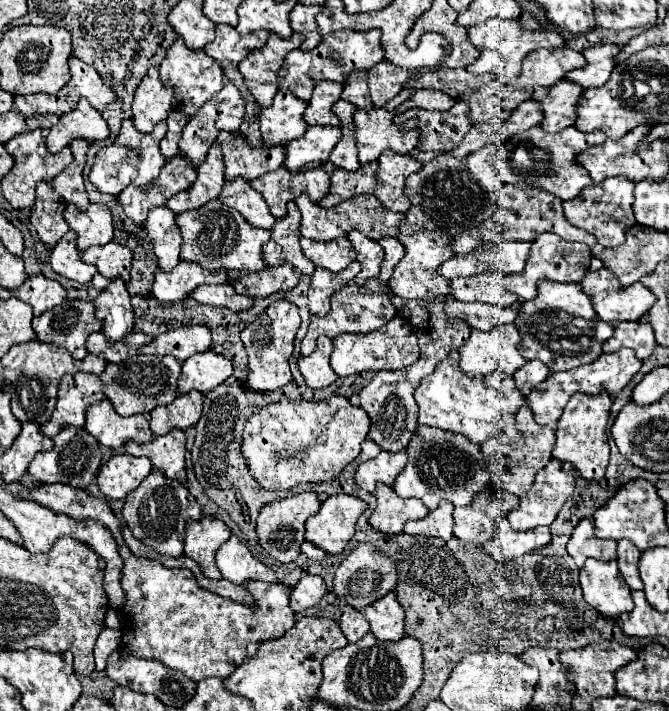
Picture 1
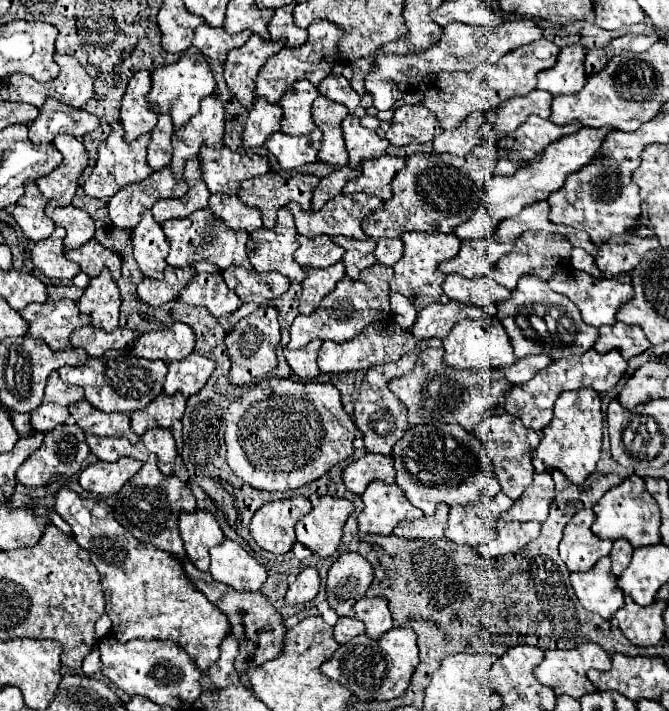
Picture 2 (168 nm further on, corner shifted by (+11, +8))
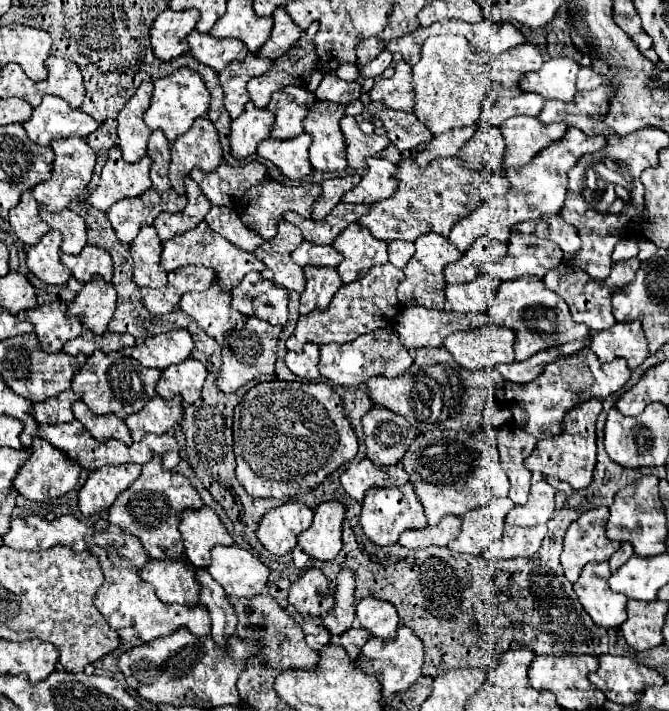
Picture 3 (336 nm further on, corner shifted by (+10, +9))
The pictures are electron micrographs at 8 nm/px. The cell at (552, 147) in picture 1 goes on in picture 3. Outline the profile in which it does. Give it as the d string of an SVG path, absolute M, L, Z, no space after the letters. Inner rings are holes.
M516 115L512 119L506 119L500 129L506 141L504 167L524 167L548 143L562 139L568 125L566 123L544 125L536 117Z

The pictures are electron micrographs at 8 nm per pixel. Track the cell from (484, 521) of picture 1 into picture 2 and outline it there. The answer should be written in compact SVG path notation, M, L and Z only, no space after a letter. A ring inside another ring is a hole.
M501 492L495 500L481 500L473 506L451 506L445 538L449 538L455 544L465 544L471 548L495 540L495 522L499 514L505 512L511 504L513 500L509 500Z

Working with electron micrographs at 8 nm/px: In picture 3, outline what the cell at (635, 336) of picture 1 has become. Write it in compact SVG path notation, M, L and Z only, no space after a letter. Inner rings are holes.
M616 323L608 331L598 331L590 339L590 349L598 355L602 363L612 361L614 357L624 357L628 367L638 367L650 353L644 339L642 323Z

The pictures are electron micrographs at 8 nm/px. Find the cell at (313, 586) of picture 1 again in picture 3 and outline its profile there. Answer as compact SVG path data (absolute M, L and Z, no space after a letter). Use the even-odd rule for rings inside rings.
M308 569L302 577L298 577L290 585L288 601L300 613L312 613L318 617L326 617L326 613L334 605L334 597L328 589L328 581L320 569Z

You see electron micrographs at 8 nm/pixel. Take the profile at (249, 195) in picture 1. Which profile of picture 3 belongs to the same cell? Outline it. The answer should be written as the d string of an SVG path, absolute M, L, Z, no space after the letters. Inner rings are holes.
M212 207L206 215L206 221L216 233L224 235L230 243L248 253L254 253L254 249L264 241L260 235L254 235L254 229L246 227L246 223L242 223L238 213L230 207Z

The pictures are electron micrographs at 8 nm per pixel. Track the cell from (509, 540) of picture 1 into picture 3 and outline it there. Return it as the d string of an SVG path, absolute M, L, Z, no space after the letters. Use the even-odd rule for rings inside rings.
M506 523L502 539L492 549L488 549L484 555L488 559L530 557L538 551L544 535L546 535L546 525L518 527L518 525L508 525Z

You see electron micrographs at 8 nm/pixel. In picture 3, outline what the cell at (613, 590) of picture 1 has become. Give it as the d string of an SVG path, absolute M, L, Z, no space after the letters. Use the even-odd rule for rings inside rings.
M606 561L588 563L582 569L580 579L574 583L574 591L596 625L616 629L622 621L626 621L628 599L608 587L608 577L610 569Z

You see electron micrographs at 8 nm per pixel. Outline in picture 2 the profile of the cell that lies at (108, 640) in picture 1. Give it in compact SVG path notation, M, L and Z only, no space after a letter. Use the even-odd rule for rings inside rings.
M95 650L95 652L91 652L85 660L83 660L83 674L85 676L91 676L91 674L95 674L95 672L99 672L101 670L101 662L99 662L99 652Z

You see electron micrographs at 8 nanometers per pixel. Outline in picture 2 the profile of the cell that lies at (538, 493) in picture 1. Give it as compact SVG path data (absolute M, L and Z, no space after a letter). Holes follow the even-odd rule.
M537 472L533 478L533 484L523 492L521 500L513 502L513 506L501 514L507 522L529 522L537 520L543 522L549 514L549 506L553 502L555 490L553 490L553 478L549 472Z

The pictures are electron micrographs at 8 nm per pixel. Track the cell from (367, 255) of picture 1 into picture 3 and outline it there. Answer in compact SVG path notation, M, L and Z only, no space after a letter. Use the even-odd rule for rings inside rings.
M358 223L346 227L346 231L342 231L332 245L344 255L344 261L338 265L338 273L344 283L352 283L364 277L370 267L384 265L388 261L386 241L376 239Z

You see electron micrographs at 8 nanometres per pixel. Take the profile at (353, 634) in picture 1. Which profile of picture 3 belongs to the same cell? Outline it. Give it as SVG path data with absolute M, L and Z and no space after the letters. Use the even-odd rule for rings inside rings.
M354 625L354 627L350 627L348 631L344 631L342 635L340 635L340 645L346 649L346 653L354 659L356 655L358 655L358 651L360 651L360 647L362 647L362 643L366 643L370 639L370 633L364 629L364 627L360 627L360 625Z

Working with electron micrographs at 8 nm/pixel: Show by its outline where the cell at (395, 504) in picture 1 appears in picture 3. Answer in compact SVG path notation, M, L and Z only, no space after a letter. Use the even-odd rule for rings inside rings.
M410 483L396 487L396 489L384 489L384 487L372 487L366 491L366 497L362 501L362 513L360 513L360 525L370 541L376 545L392 545L398 541L400 533L404 529L422 529L426 527L426 515L422 503L416 499L414 489Z

